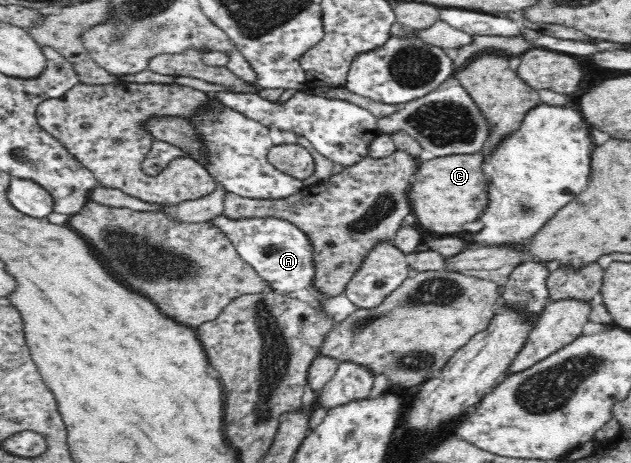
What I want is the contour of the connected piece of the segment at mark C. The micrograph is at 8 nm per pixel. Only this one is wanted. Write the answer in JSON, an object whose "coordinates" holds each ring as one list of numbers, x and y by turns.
{"coordinates":[[481,152,475,154,446,155,422,161,410,187,412,212,417,215,417,225,434,233,459,233,465,223,477,221,485,211,487,199,487,177,483,171,485,158]]}

